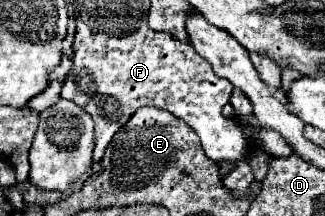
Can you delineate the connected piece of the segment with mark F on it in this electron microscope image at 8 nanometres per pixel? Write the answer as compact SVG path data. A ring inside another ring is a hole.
M77 18L77 28L75 28L75 40L71 46L71 60L73 68L67 72L61 88L61 98L77 102L77 106L85 108L89 114L93 114L95 120L95 150L93 150L93 160L99 162L103 158L103 152L107 144L111 142L113 134L135 114L137 108L141 106L155 106L169 110L173 116L181 118L191 130L197 132L201 138L205 154L215 160L231 160L237 162L235 170L223 178L223 184L227 190L231 190L233 196L243 198L249 194L249 186L253 184L253 174L251 168L247 166L247 140L239 130L239 124L234 119L219 118L219 112L223 106L229 102L229 92L231 84L227 84L223 78L217 78L211 72L211 66L207 60L203 60L193 46L175 40L171 34L159 34L147 26L147 18L133 18L133 22L125 22L125 30L109 30L109 26L101 26L101 22L89 22L89 18Z

